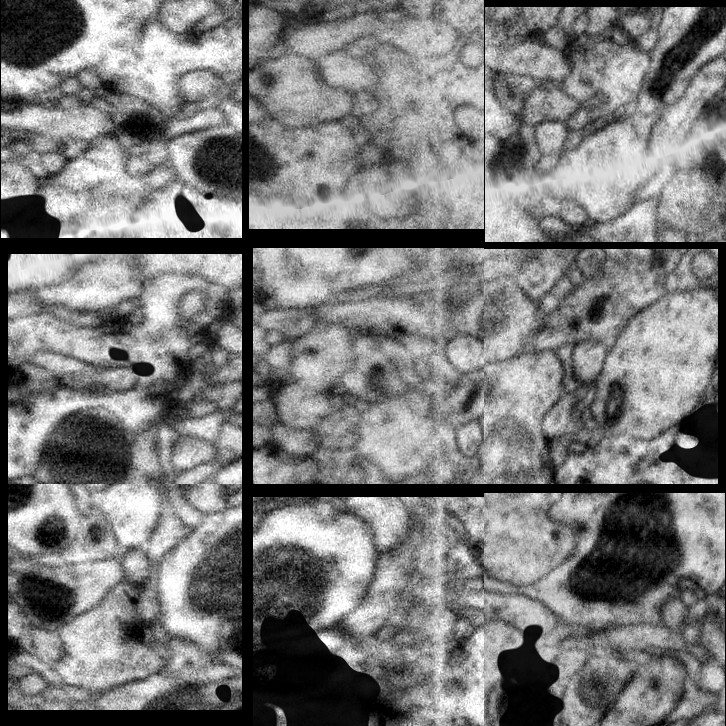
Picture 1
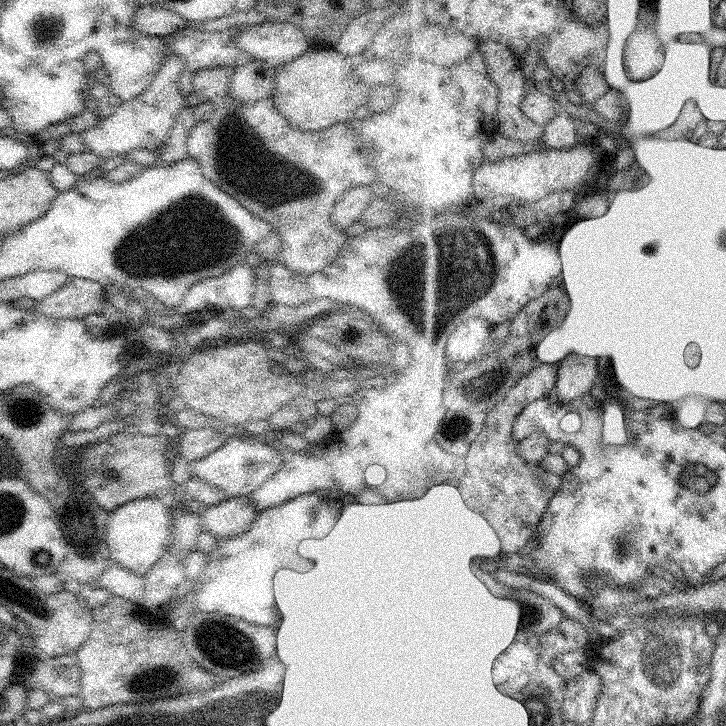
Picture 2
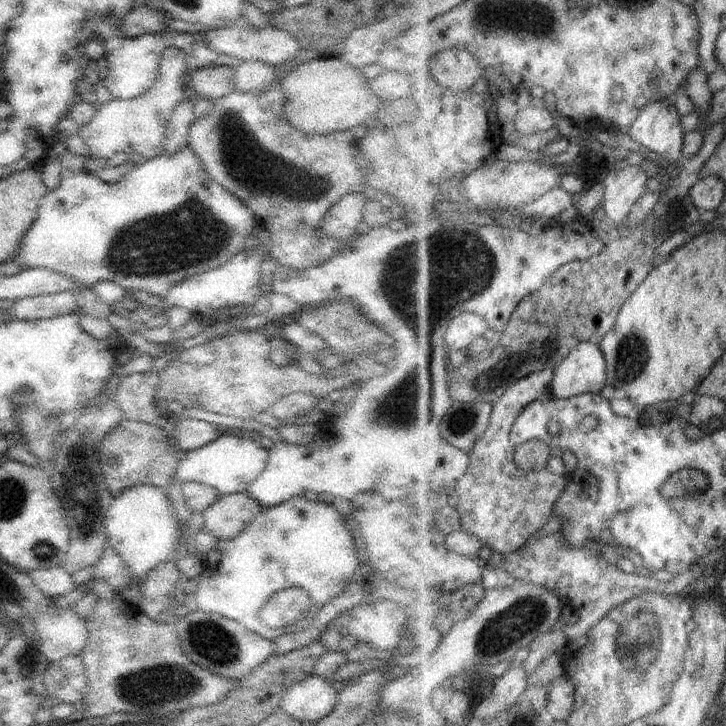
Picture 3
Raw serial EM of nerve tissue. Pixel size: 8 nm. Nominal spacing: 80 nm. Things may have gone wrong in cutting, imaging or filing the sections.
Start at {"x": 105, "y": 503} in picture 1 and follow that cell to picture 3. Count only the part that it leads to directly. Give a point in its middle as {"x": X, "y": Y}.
{"x": 141, "y": 527}

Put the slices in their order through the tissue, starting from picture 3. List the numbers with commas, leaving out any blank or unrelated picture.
3, 2, 1

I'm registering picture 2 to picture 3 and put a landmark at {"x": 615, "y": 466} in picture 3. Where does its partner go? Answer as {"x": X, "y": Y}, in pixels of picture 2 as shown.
{"x": 618, "y": 463}

